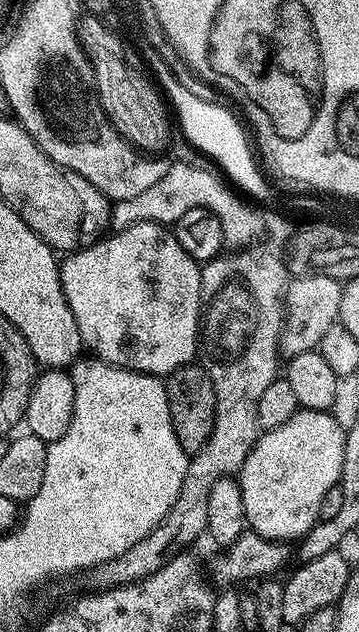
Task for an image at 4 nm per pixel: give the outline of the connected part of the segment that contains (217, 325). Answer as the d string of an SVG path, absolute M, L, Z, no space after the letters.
M233 250L228 254L216 256L214 260L201 264L201 327L199 329L199 363L208 372L215 386L215 426L211 438L202 448L189 457L187 474L183 474L183 486L179 486L179 498L161 524L147 538L135 542L131 550L96 565L92 569L93 580L98 589L118 588L124 584L134 584L136 580L147 578L158 572L172 556L180 556L188 544L196 542L206 535L207 498L215 482L224 476L240 473L247 454L255 446L259 435L257 427L257 403L263 390L278 379L279 341L283 331L283 293L287 287L287 273L280 255L272 256L269 252L257 250Z

